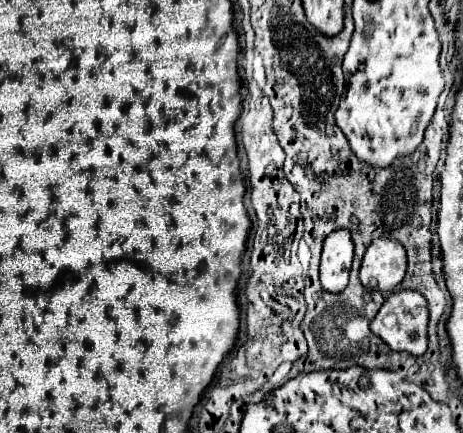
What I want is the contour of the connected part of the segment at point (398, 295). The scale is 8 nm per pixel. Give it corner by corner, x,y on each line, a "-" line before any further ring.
411,289
395,291
387,297
375,319
371,321
371,331
379,335
393,351
407,351
415,357
421,357
427,351
427,301
421,293

